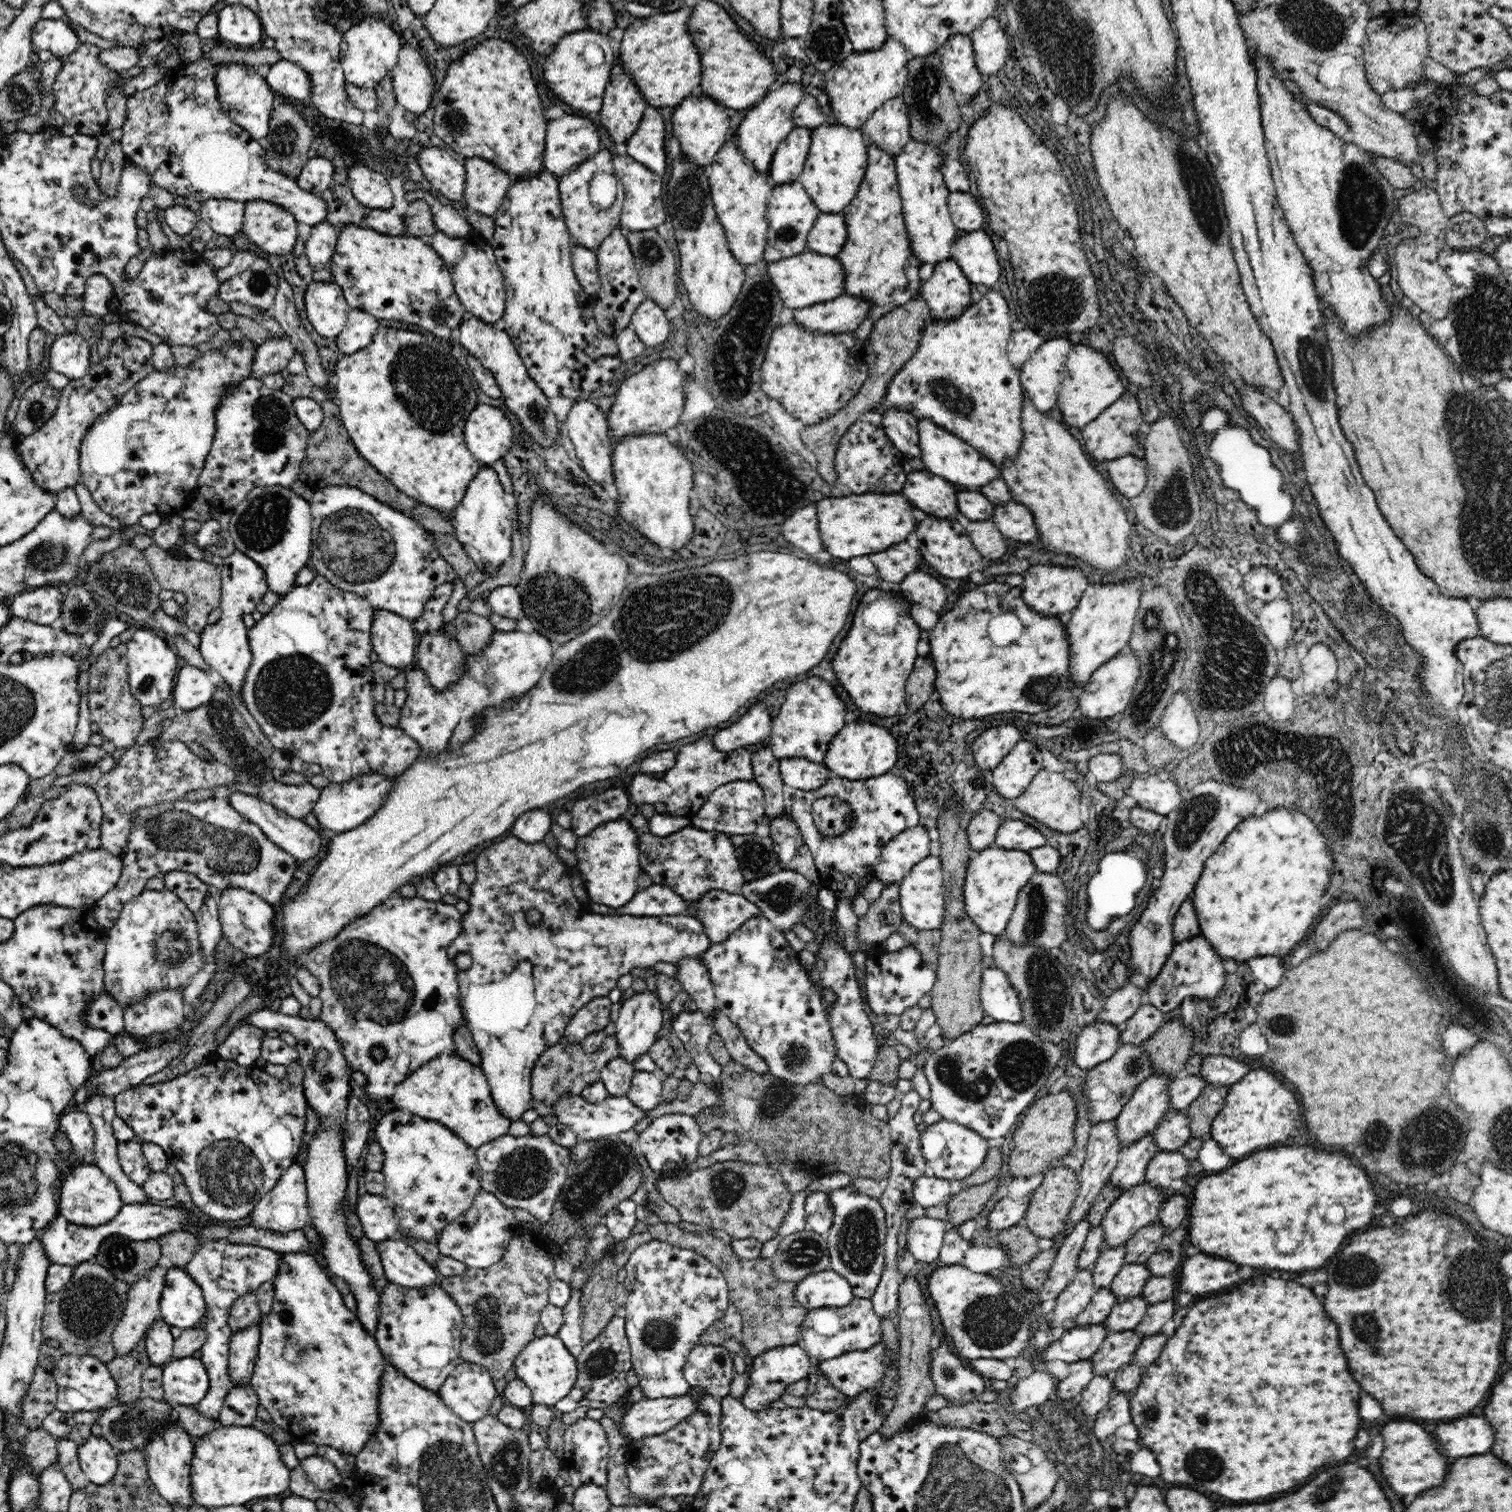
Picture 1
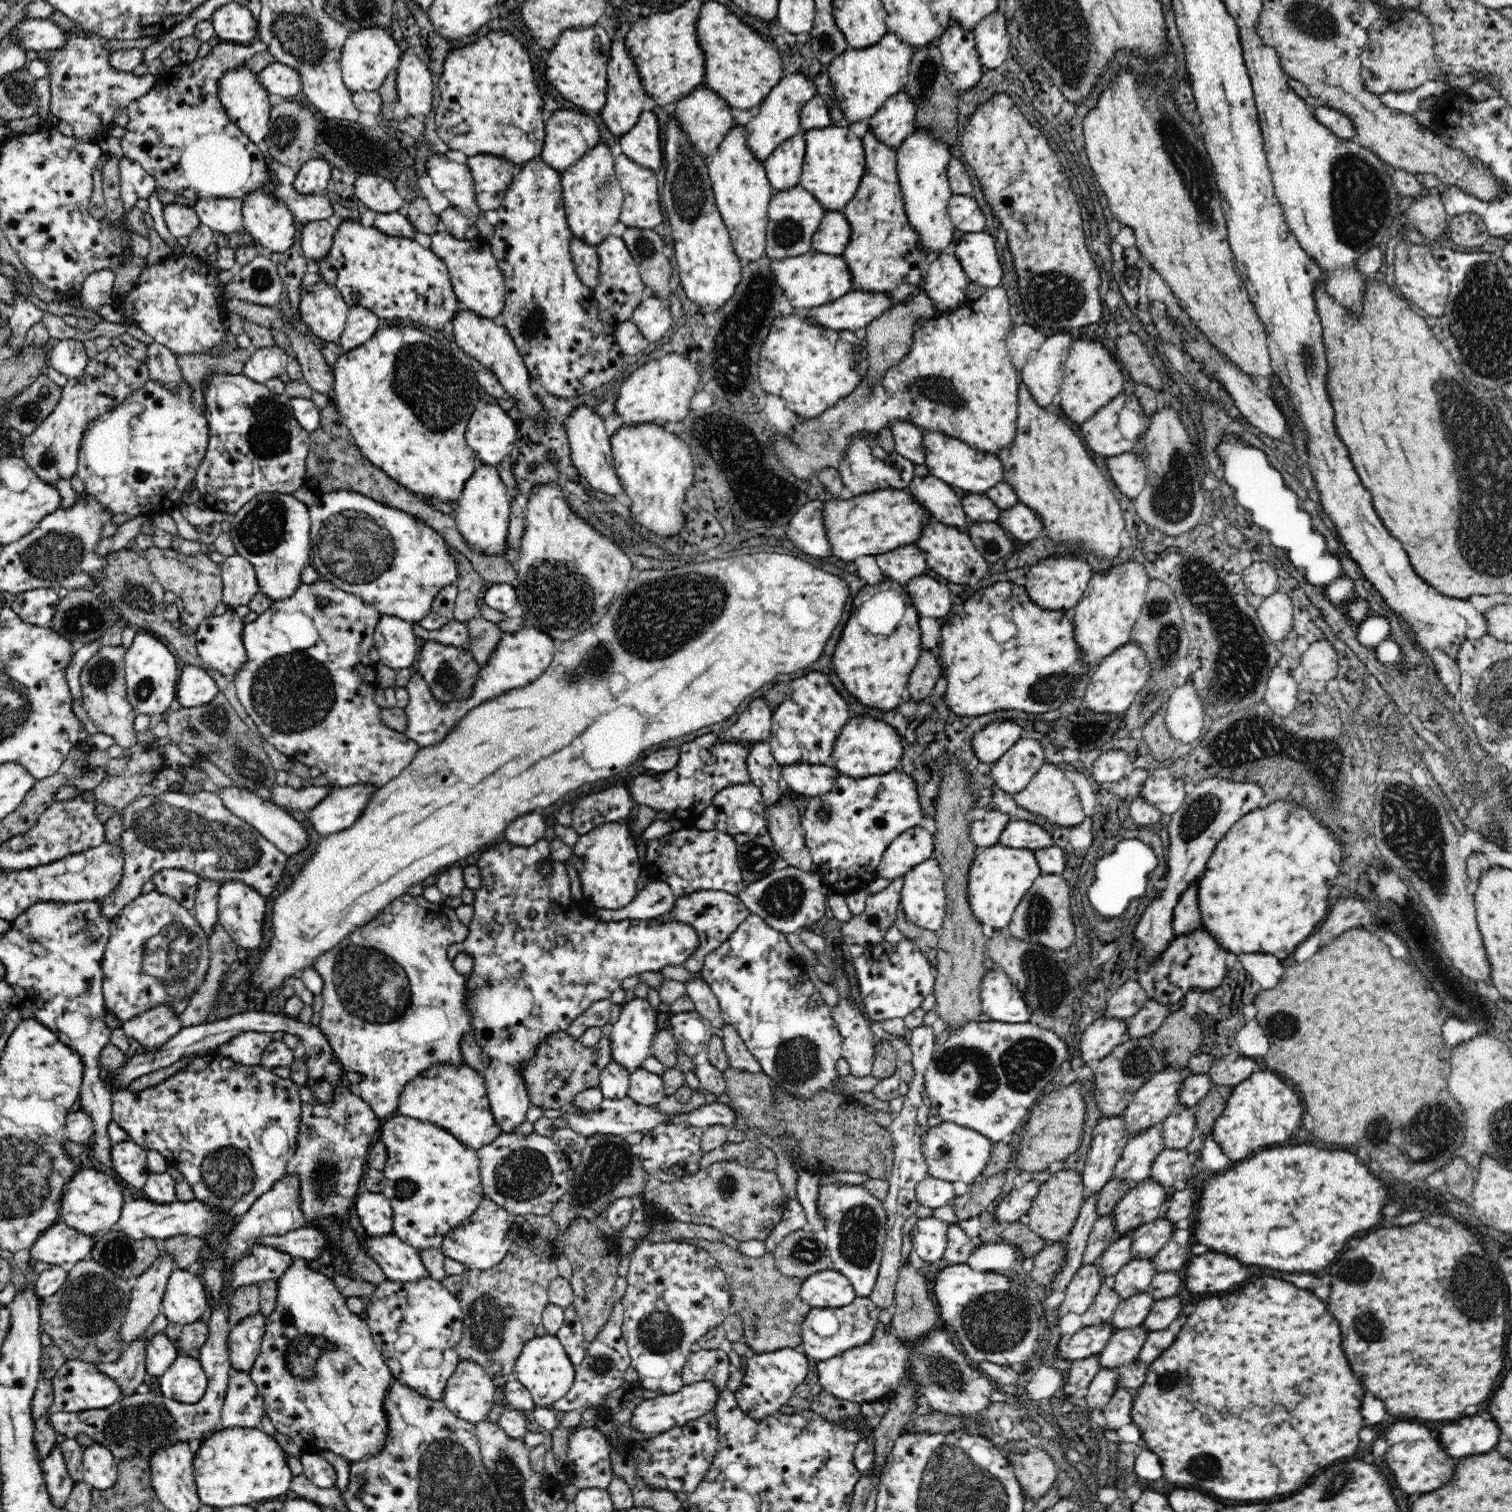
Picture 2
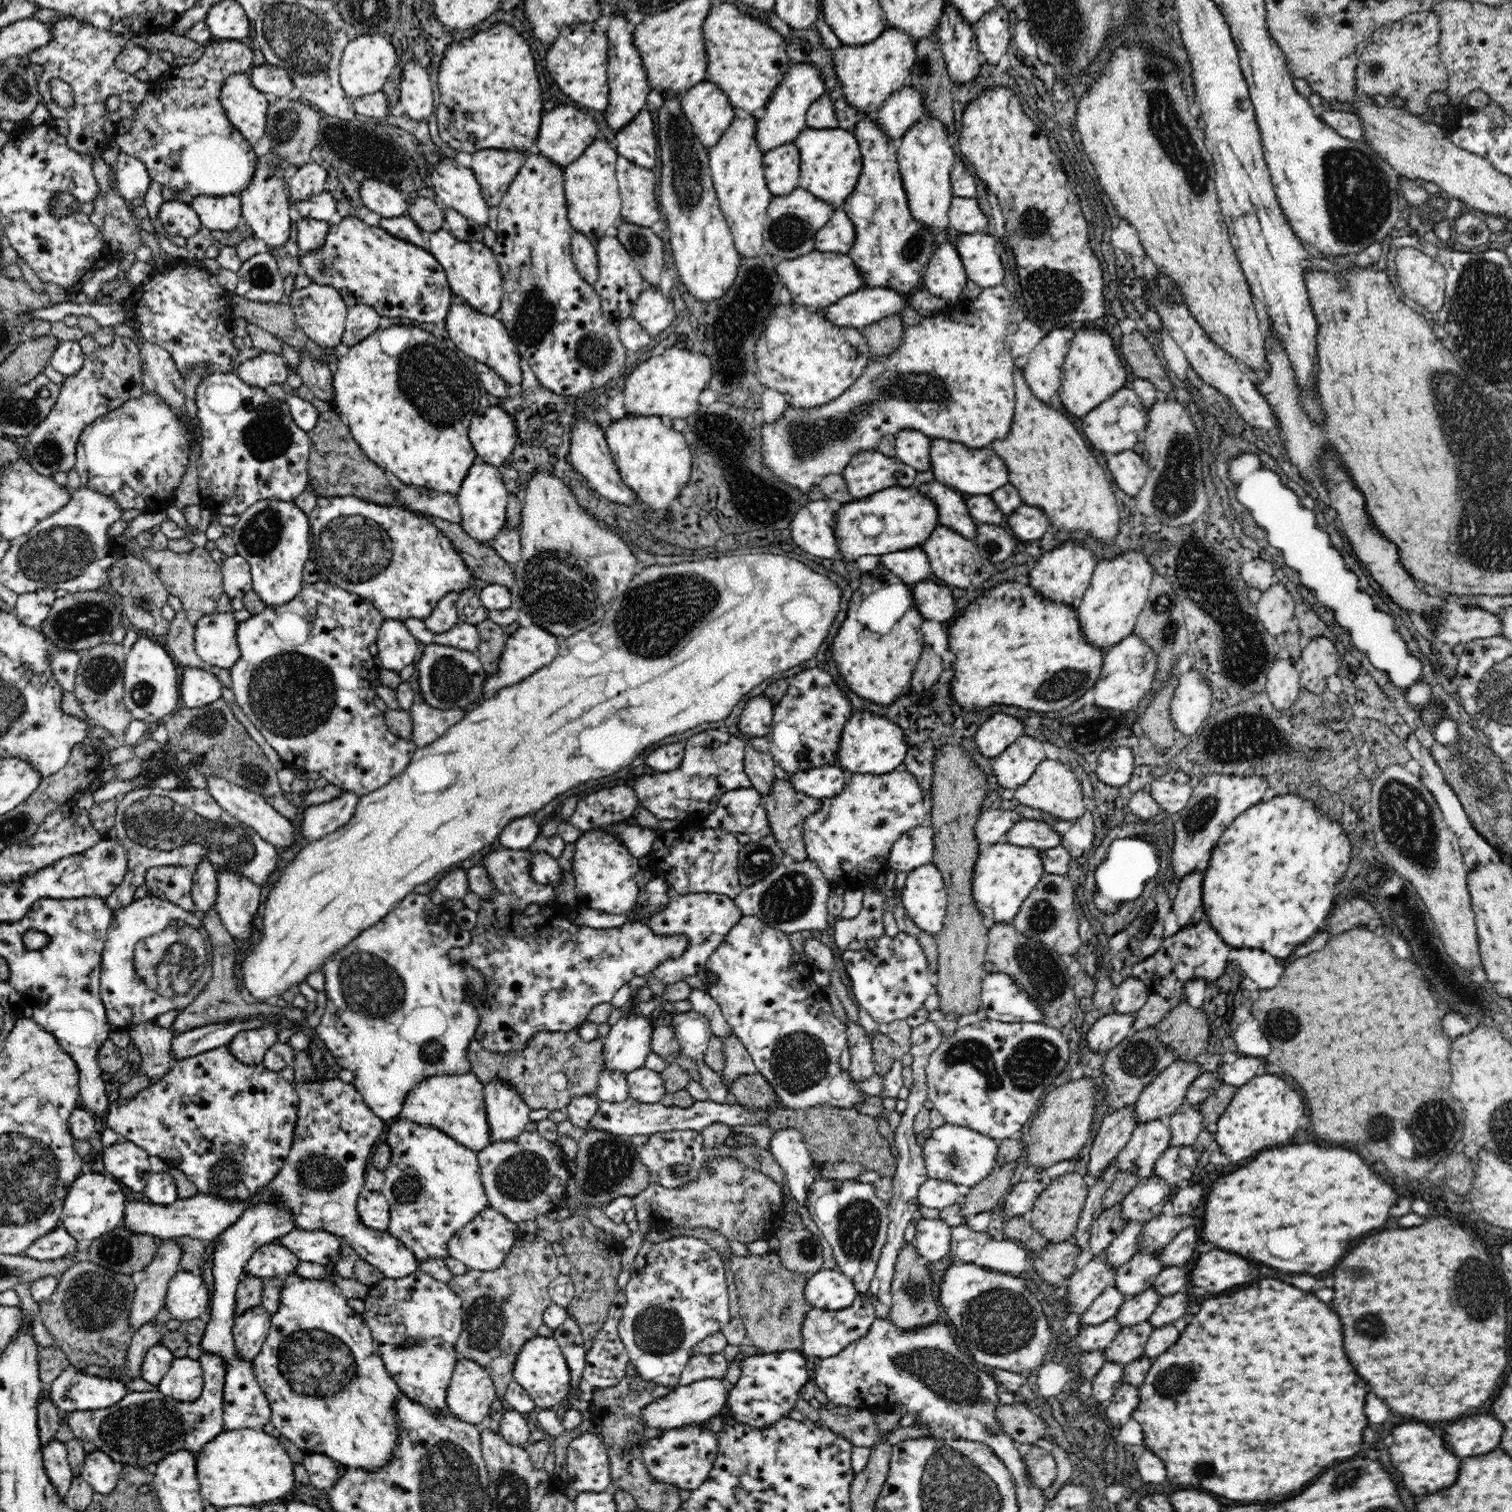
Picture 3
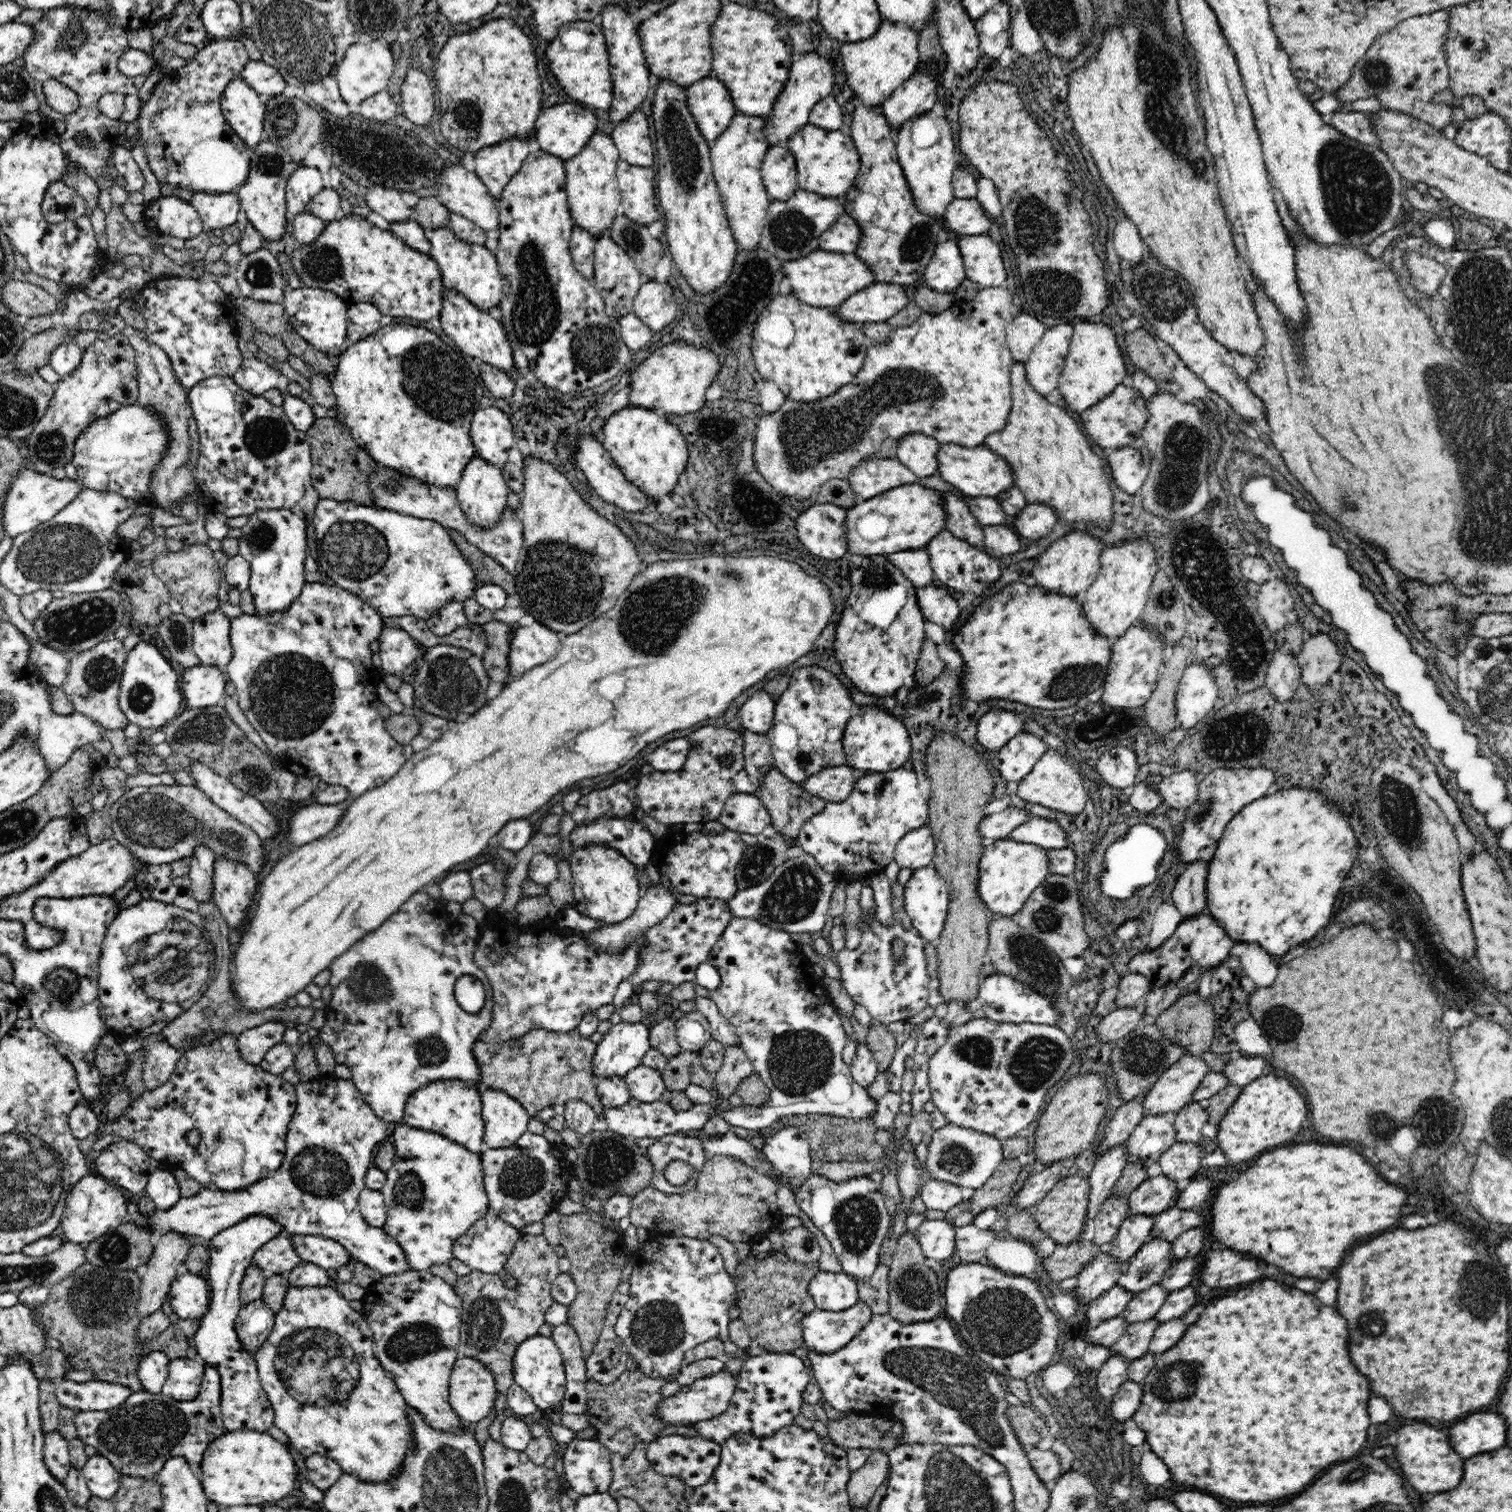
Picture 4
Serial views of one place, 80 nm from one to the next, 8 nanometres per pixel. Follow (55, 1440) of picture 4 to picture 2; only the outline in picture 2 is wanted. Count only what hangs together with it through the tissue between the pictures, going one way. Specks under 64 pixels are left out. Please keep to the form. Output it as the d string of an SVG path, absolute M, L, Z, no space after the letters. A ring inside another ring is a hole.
M60 1443L54 1444L52 1452L46 1458L42 1458L41 1467L52 1502L60 1508L64 1507L75 1480L67 1469Z

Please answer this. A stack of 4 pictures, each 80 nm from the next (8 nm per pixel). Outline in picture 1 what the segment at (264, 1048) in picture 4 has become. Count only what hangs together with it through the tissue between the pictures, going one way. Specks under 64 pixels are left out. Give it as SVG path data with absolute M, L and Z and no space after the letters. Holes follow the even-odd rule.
M240 1025L233 1028L223 1040L219 1055L224 1060L250 1067L256 1064L255 1060L261 1056L261 1048L266 1037L266 1032L260 1028Z

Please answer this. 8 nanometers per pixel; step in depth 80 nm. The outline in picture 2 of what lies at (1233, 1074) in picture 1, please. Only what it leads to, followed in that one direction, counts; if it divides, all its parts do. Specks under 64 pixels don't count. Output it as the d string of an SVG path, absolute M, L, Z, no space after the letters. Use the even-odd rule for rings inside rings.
M1240 1057L1234 1062L1228 1060L1213 1058L1213 1064L1209 1069L1209 1077L1213 1080L1214 1084L1232 1086L1235 1087L1237 1084L1244 1082L1249 1079L1254 1072L1262 1070L1254 1058L1242 1058Z

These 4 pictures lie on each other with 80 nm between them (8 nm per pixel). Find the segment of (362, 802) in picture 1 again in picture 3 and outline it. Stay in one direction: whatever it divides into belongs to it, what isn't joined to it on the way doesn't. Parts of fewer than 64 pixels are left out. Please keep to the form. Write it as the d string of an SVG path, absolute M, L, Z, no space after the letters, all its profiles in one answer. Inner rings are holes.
M344 791L344 794L336 800L307 806L302 812L298 828L300 836L311 843L331 832L336 832L340 826L348 824L359 798L352 792Z

